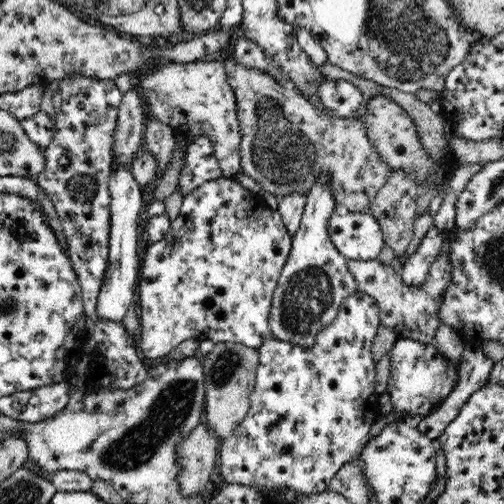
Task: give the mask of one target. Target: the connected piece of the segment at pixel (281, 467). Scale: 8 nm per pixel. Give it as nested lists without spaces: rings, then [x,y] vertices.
[[[360,291],[344,300],[344,304],[340,306],[338,316],[330,326],[326,326],[318,338],[316,344],[312,348],[304,348],[300,345],[291,344],[290,342],[282,342],[274,337],[260,346],[258,351],[258,364],[255,372],[255,387],[250,398],[250,410],[242,424],[236,428],[236,432],[232,436],[223,439],[219,446],[220,468],[222,475],[228,484],[240,483],[244,486],[251,486],[256,483],[263,487],[270,487],[271,490],[282,490],[282,487],[292,487],[299,494],[312,494],[312,492],[324,492],[329,489],[332,478],[335,477],[336,471],[348,460],[360,454],[361,450],[369,442],[369,434],[371,426],[380,417],[379,394],[376,393],[376,365],[372,358],[371,346],[376,336],[376,331],[381,325],[379,306],[376,301]]]

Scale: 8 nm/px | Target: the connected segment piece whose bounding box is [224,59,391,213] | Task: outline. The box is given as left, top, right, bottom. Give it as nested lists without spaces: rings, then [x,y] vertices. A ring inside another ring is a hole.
[[[233,59],[224,63],[227,82],[235,94],[237,119],[240,127],[241,171],[260,183],[260,186],[278,198],[290,194],[308,194],[320,178],[329,186],[335,206],[344,206],[350,213],[366,213],[378,191],[390,176],[390,167],[372,145],[366,125],[361,119],[332,117],[324,109],[316,107],[304,94],[282,87],[272,77],[257,68],[240,66]]]

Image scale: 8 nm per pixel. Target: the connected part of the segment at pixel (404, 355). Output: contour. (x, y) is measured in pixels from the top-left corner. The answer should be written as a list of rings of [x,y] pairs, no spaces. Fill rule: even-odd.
[[[398,339],[389,352],[391,374],[388,393],[392,410],[404,415],[422,418],[435,404],[438,404],[452,390],[457,377],[458,366],[449,368],[447,360],[435,353],[434,346],[415,340]]]

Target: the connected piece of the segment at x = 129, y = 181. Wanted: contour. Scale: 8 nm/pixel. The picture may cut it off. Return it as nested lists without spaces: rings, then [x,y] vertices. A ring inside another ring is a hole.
[[[118,166],[118,170],[111,172],[108,184],[111,202],[111,227],[109,232],[108,264],[100,286],[96,303],[96,318],[99,322],[121,322],[126,316],[132,302],[136,300],[136,288],[140,264],[138,264],[138,216],[142,206],[142,188],[132,176],[128,166]]]

